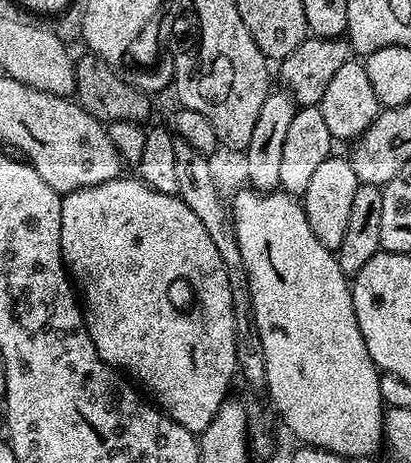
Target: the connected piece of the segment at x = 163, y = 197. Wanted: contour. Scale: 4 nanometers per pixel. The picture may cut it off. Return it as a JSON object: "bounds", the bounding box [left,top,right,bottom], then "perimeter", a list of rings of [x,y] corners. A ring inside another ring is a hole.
{"bounds":[61,176,239,436],"perimeter":[[[128,176],[112,178],[103,184],[95,184],[91,188],[73,190],[62,197],[61,258],[65,262],[66,271],[71,275],[72,281],[79,291],[79,298],[83,303],[85,327],[101,359],[108,366],[124,372],[134,383],[141,382],[140,389],[160,409],[165,411],[165,415],[171,421],[175,424],[183,424],[183,428],[187,428],[187,432],[200,436],[211,424],[211,420],[215,420],[215,414],[219,412],[221,405],[230,397],[229,385],[232,384],[233,377],[237,378],[239,374],[236,362],[236,328],[239,325],[239,313],[232,308],[235,286],[227,278],[227,270],[224,268],[218,249],[215,248],[214,241],[211,240],[210,233],[203,228],[199,216],[195,216],[195,213],[191,212],[183,199],[176,194],[155,192],[144,182],[136,177],[133,178],[128,178]]]}

